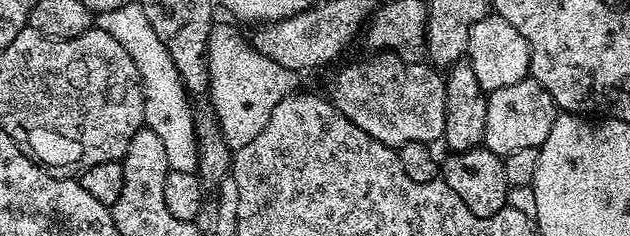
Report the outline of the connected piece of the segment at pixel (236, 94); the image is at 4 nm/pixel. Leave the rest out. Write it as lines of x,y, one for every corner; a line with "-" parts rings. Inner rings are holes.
214,24
209,36
207,64
209,67
208,100
213,100
212,112
216,113
221,130
230,150
242,149
263,127
267,127
267,119
271,119
271,111
284,97
298,92
298,70
279,67
275,59
267,59
259,50
253,48
237,34
238,26

